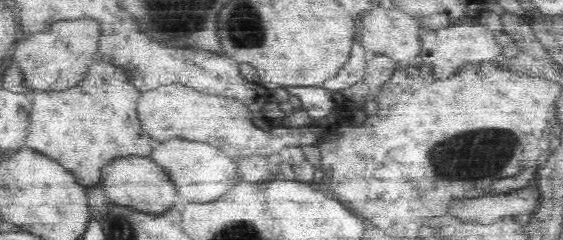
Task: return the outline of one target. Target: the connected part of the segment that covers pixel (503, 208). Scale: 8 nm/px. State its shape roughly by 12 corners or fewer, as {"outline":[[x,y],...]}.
{"outline":[[535,180],[506,193],[454,198],[448,212],[486,224],[506,214],[523,218],[536,208]]}

